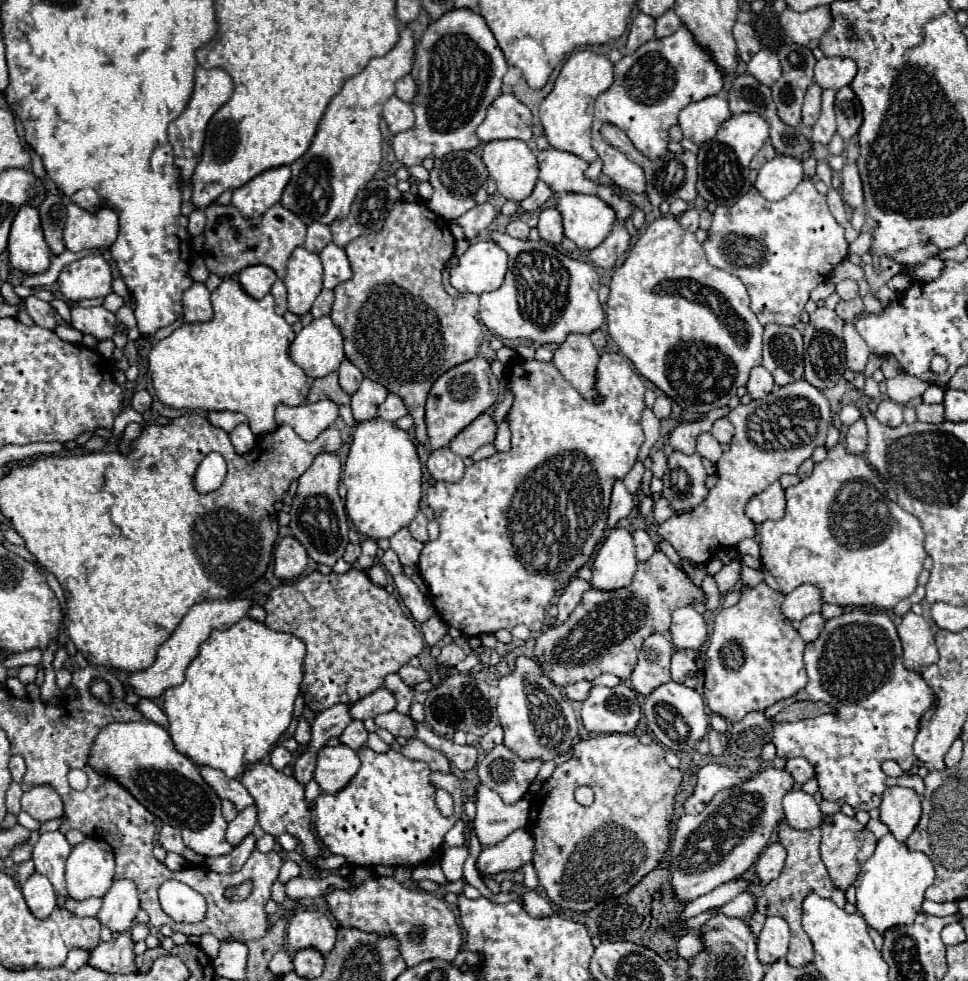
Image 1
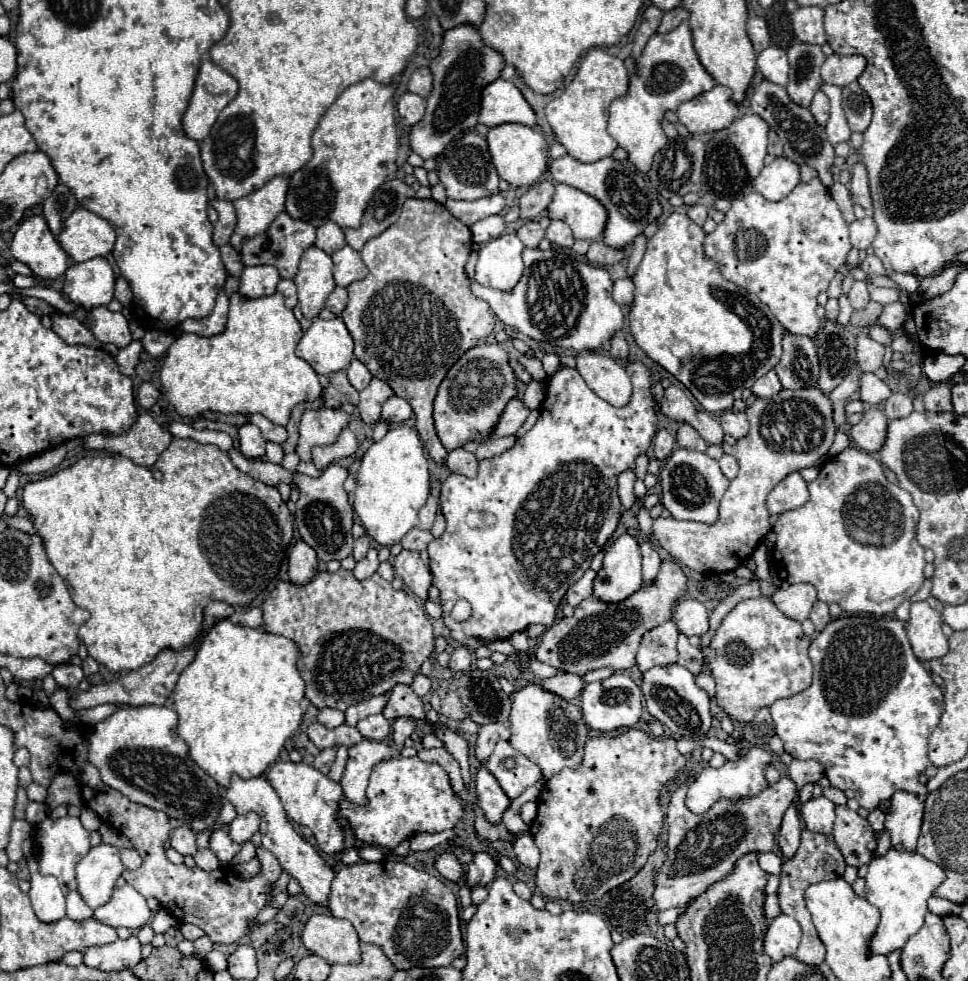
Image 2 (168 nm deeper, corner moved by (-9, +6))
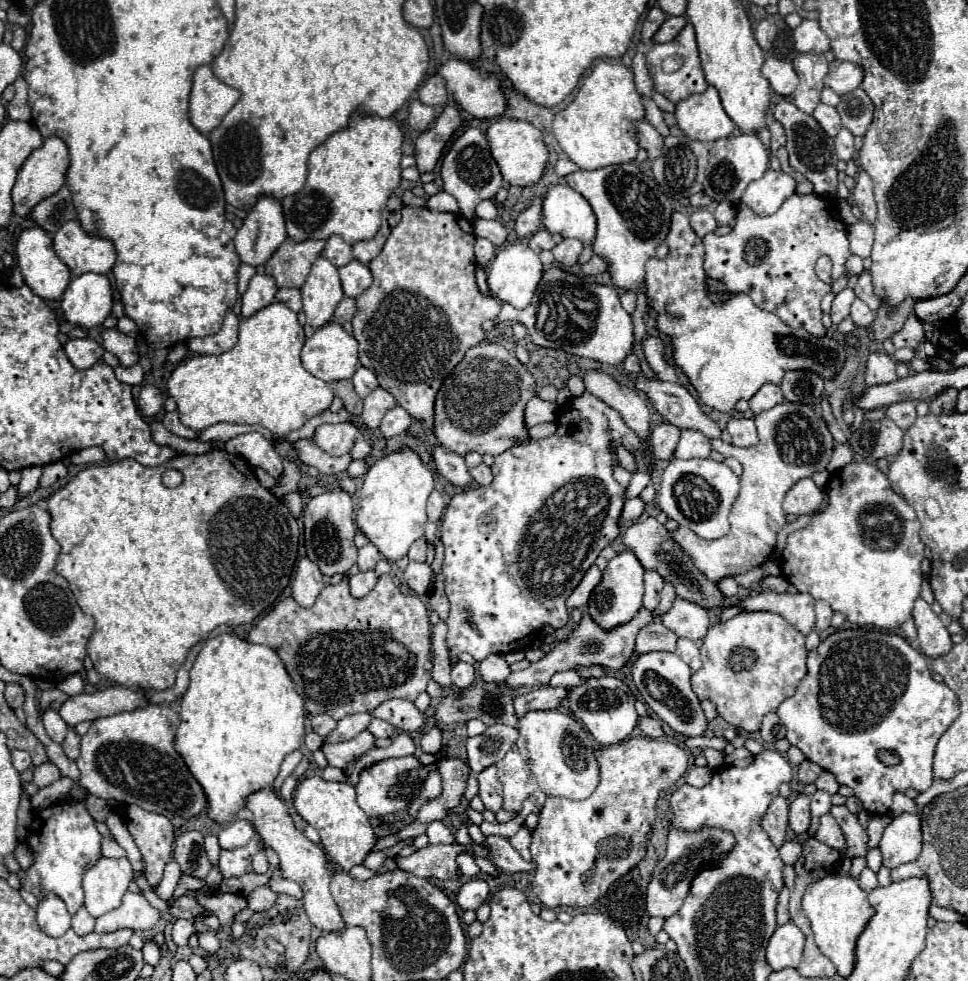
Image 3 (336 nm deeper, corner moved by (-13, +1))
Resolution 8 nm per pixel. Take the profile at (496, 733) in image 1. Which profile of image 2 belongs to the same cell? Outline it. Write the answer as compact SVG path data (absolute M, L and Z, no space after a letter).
M486 724L478 732L478 740L474 746L474 754L478 760L486 762L486 758L492 754L494 746L498 740L508 740L510 738L510 728L506 724Z

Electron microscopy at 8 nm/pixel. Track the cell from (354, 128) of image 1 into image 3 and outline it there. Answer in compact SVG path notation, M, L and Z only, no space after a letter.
M354 115L348 129L334 133L324 145L314 149L308 159L306 185L292 197L282 199L282 211L286 219L288 239L328 239L330 235L342 237L348 245L372 239L380 229L380 213L386 207L388 197L400 185L400 157L402 157L402 131L394 117L358 117Z

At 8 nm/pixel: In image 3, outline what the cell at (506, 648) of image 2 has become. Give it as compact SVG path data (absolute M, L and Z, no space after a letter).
M574 669L560 671L550 679L552 687L576 687L576 685L582 685L582 683L584 683L584 679Z

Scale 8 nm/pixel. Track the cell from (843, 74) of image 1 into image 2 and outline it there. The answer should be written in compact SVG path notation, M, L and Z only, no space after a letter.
M832 54L822 64L822 80L826 84L834 84L844 88L846 84L854 82L866 68L866 58L860 54L854 56L840 56Z

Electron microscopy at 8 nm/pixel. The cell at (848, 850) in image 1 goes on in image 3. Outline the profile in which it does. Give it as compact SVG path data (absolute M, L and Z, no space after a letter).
M832 807L830 809L830 815L838 821L846 841L848 841L848 847L846 847L846 855L848 857L858 857L858 855L866 855L868 853L868 847L866 847L866 841L868 841L868 835L866 831L860 827L858 823L858 817L852 815L848 811L848 807Z

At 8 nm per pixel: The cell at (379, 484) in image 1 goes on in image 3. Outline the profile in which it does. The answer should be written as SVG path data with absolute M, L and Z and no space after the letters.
M410 449L394 451L368 469L360 489L356 525L370 539L370 543L378 547L384 559L398 561L400 557L408 555L408 549L416 539L424 537L424 525L428 521L426 499L432 489L432 471L424 467L420 457Z

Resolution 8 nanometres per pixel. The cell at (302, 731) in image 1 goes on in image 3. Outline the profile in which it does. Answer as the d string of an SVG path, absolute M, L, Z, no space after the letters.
M362 731L358 737L354 737L350 741L322 745L322 751L324 751L330 767L338 767L344 771L350 761L354 761L356 757L374 749L374 743L376 743L376 737L370 731Z

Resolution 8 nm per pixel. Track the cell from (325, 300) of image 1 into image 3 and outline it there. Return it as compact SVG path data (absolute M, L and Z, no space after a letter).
M344 297L342 301L340 301L340 305L336 307L336 311L334 311L334 323L346 323L346 321L352 321L352 317L354 317L354 313L356 313L356 299L352 299L352 297Z

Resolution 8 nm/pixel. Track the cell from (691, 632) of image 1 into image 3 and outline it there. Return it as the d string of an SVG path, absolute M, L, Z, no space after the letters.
M674 599L668 613L662 617L662 625L668 627L678 637L686 639L702 639L710 627L710 617L706 609L698 609L698 605L682 599Z

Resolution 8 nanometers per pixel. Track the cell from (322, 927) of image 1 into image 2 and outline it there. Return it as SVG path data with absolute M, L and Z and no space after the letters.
M314 914L306 920L302 942L328 964L356 964L360 960L360 938L348 920L330 914Z

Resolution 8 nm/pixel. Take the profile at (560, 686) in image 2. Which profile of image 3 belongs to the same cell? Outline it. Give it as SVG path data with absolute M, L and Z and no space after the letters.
M538 687L526 695L520 695L514 701L514 711L520 717L524 717L528 711L538 709L556 709L566 699L566 689L562 687Z

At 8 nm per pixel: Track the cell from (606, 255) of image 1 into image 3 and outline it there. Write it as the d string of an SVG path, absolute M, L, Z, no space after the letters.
M594 255L586 265L582 265L582 273L584 275L598 275L598 273L604 273L606 269L608 269L606 259L598 257L598 255Z

